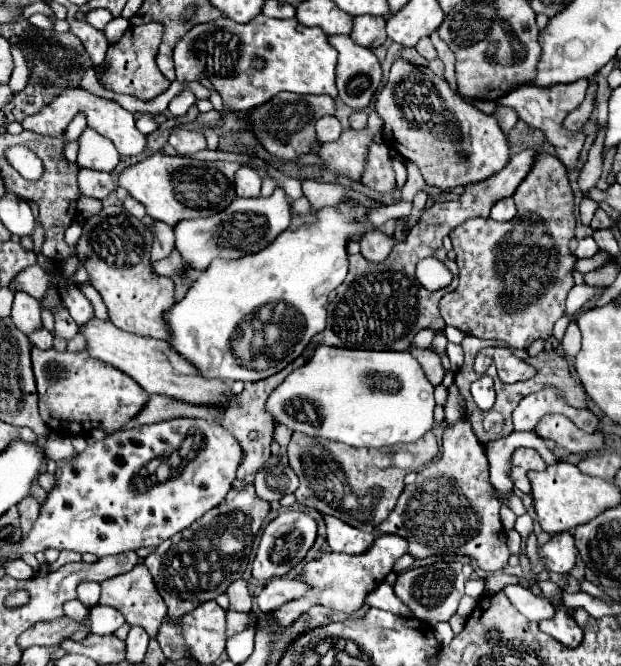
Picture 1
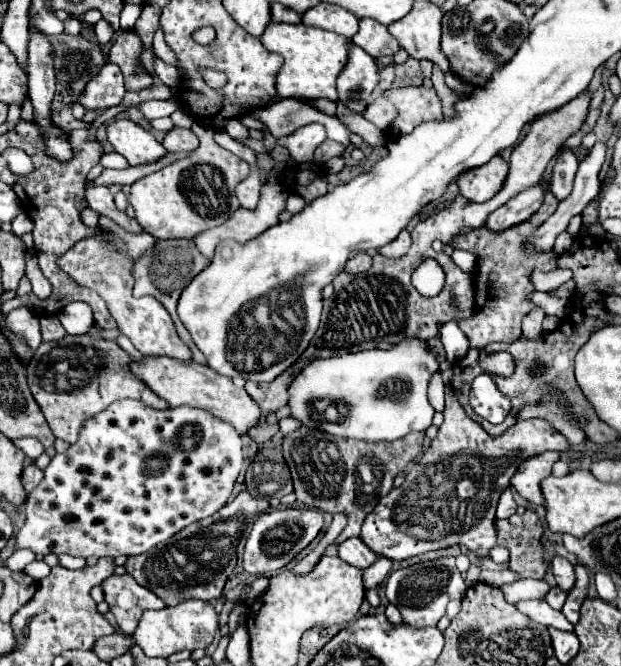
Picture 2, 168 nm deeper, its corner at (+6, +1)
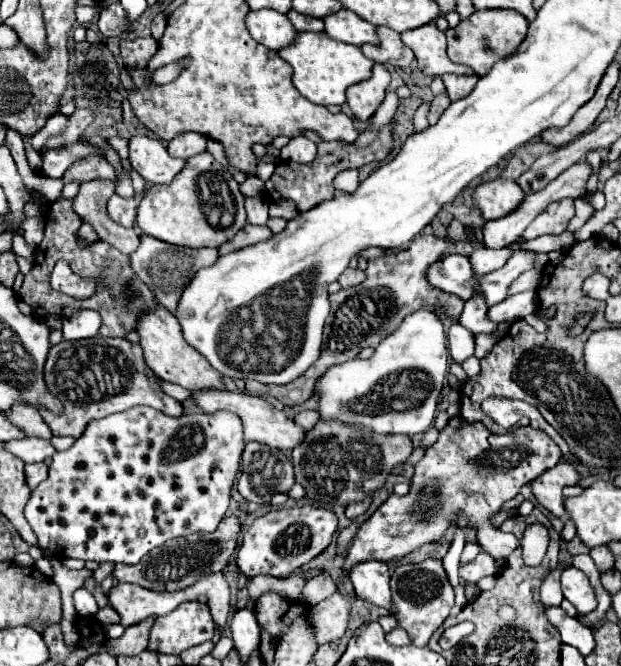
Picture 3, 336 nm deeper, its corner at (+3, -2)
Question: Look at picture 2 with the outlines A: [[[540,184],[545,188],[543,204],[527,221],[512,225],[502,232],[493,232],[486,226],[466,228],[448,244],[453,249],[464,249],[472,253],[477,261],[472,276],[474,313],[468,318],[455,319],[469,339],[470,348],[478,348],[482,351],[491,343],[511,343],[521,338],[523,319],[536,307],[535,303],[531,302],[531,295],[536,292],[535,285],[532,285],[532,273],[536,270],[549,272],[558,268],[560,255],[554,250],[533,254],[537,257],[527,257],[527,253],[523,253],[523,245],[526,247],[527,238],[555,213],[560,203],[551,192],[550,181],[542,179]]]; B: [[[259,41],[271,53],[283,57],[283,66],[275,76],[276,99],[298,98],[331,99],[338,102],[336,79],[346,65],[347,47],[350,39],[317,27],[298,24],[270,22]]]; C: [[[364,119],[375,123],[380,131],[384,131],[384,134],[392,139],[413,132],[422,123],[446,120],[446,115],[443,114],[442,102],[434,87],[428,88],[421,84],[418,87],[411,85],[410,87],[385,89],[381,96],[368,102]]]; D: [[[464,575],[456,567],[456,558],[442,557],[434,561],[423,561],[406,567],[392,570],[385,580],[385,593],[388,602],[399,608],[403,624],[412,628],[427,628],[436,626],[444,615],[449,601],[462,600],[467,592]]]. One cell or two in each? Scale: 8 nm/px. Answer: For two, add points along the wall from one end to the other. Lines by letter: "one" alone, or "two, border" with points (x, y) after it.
A: one
B: one
C: two, border (381, 96), (385, 97), (393, 105), (396, 112), (383, 130)
D: one

